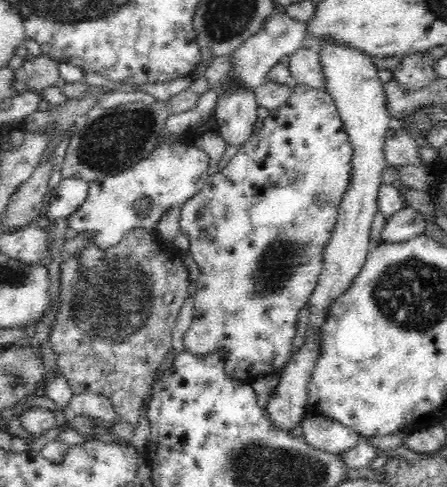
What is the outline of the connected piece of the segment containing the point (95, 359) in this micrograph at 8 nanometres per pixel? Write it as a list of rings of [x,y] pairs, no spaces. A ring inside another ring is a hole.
[[[134,227],[120,243],[116,246],[109,246],[108,249],[100,249],[100,246],[96,246],[95,236],[69,236],[61,250],[61,259],[60,297],[62,298],[62,308],[56,317],[57,323],[53,326],[50,337],[53,348],[60,357],[58,358],[59,374],[69,384],[76,396],[78,394],[101,394],[107,398],[112,403],[112,408],[117,412],[119,420],[127,422],[136,430],[140,426],[142,410],[149,403],[154,383],[157,381],[154,379],[157,376],[157,369],[160,367],[165,354],[172,349],[172,328],[174,328],[178,313],[189,295],[192,280],[189,269],[184,263],[184,252],[174,244],[164,244],[154,232],[149,232],[142,227]]]

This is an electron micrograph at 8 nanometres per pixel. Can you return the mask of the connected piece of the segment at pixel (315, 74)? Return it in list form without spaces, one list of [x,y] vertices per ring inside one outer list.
[[[302,46],[288,57],[288,70],[298,85],[323,88],[325,80],[322,78],[318,53]]]

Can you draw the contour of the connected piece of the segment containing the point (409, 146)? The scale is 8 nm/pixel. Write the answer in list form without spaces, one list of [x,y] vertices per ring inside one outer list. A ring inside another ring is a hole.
[[[390,126],[385,132],[384,154],[386,164],[408,168],[408,166],[422,166],[420,157],[421,142],[417,142],[399,130],[399,127]]]

